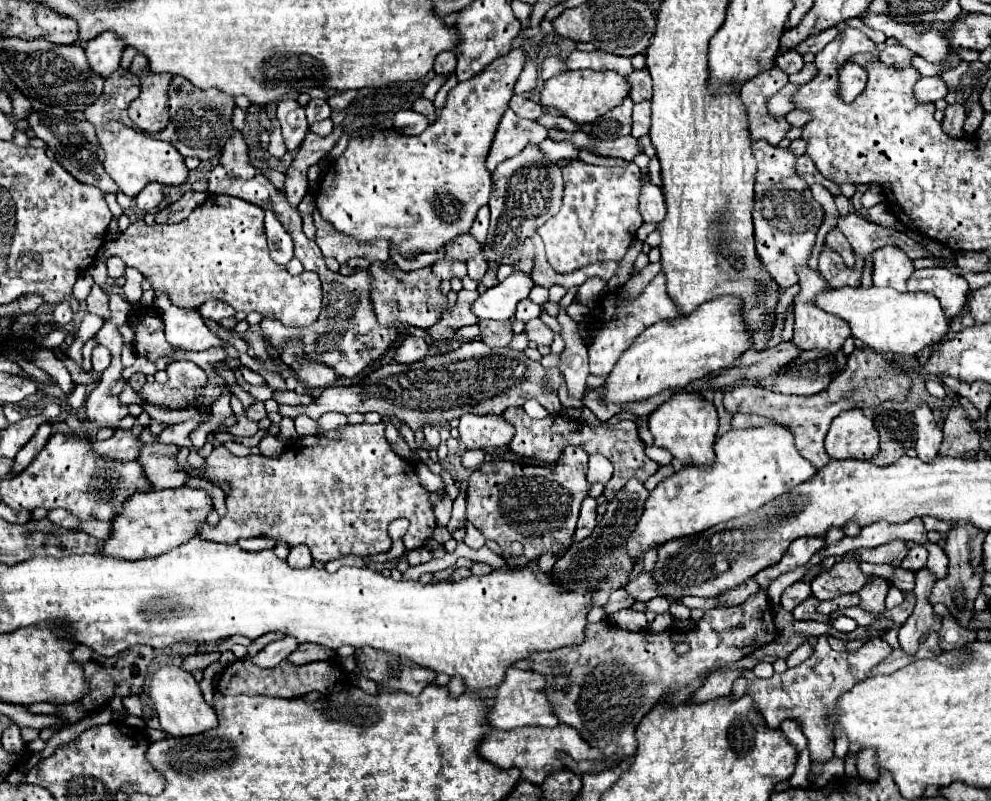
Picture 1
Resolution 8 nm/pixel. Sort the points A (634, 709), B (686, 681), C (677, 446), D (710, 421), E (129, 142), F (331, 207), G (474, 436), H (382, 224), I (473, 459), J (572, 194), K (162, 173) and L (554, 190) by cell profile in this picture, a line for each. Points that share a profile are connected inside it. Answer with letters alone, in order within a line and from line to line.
A B
C D
E K
F H
G
I
J
L

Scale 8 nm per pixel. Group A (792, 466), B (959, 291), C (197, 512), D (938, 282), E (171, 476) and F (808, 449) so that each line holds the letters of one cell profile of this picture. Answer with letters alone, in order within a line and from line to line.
A
B D
C
E
F

